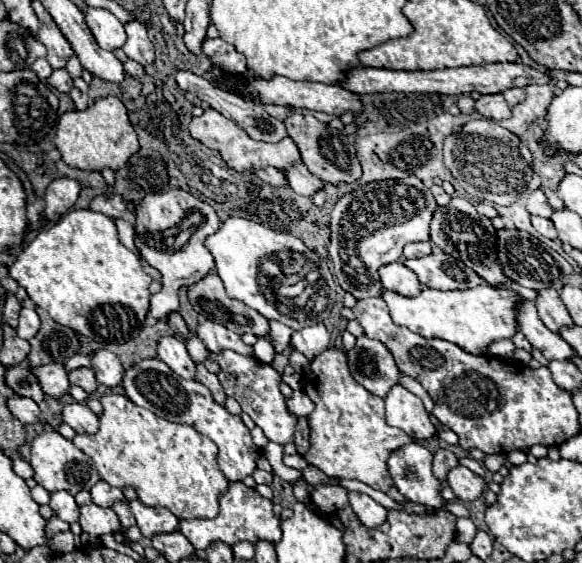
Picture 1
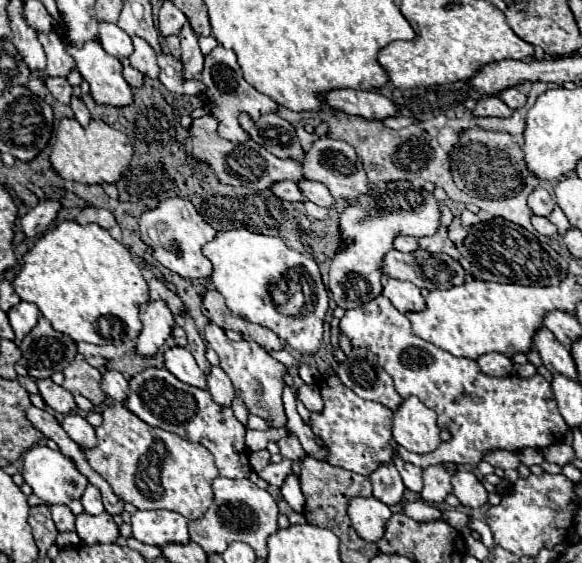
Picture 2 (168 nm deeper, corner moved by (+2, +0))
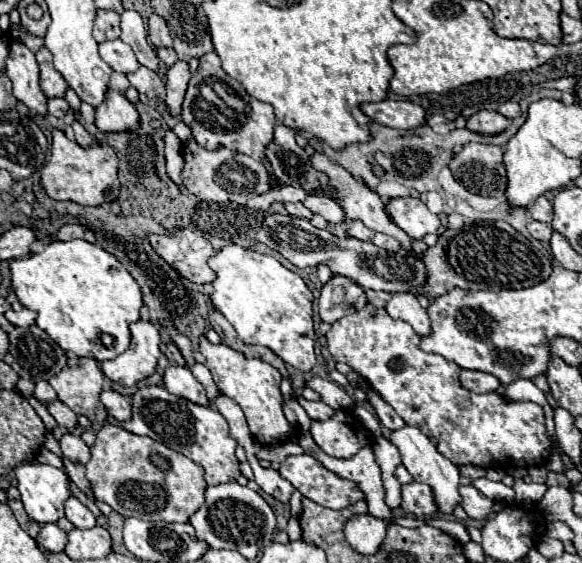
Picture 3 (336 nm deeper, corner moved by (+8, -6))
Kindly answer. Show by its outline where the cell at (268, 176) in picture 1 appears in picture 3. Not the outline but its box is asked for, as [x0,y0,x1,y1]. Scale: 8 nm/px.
[285,203,313,219]

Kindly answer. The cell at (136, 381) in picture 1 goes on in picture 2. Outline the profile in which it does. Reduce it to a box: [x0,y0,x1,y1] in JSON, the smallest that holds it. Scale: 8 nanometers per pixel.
[125,367,249,479]

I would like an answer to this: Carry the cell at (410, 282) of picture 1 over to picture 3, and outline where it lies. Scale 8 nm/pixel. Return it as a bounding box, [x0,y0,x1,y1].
[385,293,431,337]

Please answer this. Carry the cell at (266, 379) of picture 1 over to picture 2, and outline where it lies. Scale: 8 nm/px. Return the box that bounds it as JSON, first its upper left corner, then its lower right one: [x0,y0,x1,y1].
[277,433,307,459]

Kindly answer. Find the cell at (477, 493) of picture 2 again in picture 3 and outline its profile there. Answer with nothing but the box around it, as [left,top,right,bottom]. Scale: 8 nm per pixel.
[459,485,493,521]

